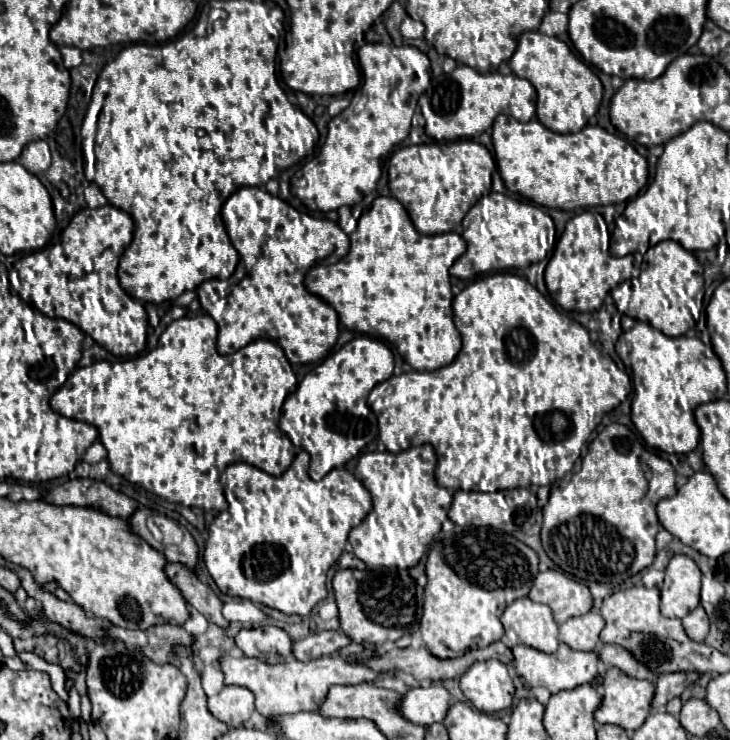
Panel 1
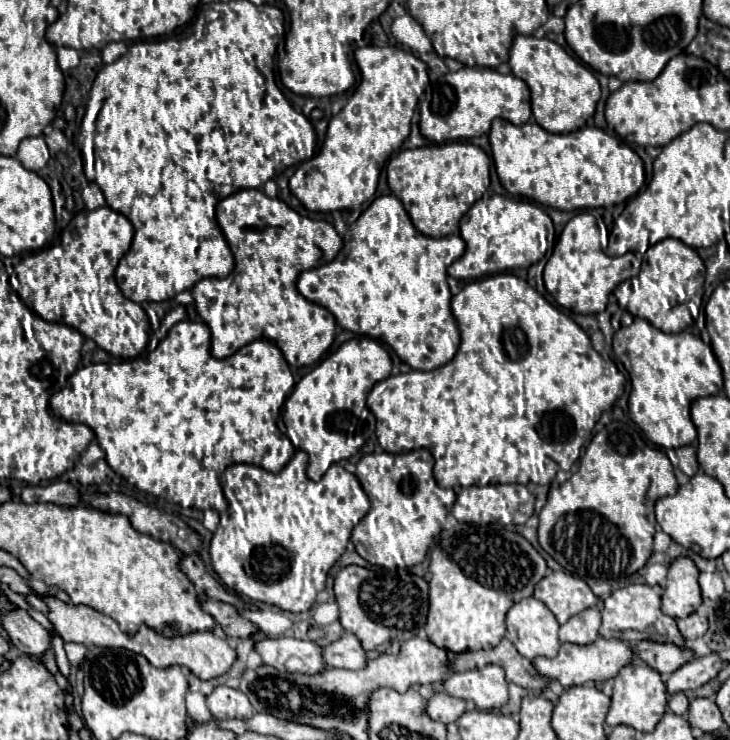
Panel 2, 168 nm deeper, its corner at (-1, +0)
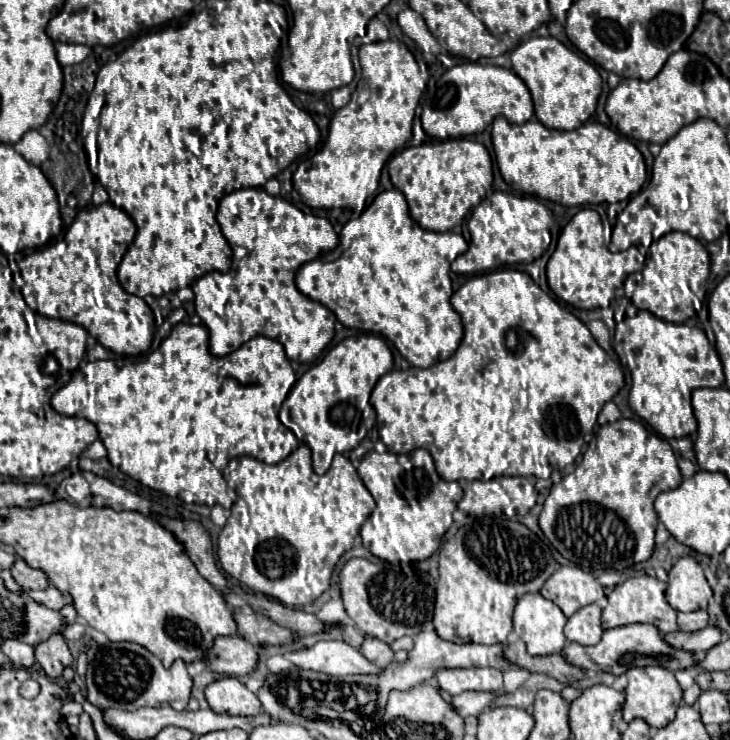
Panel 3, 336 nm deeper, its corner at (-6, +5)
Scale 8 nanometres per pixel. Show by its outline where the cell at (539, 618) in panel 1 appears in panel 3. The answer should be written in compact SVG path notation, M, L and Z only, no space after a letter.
M526 593L514 609L514 631L518 633L518 637L526 643L528 653L530 655L552 655L552 653L560 653L566 645L566 637L564 637L564 625L566 625L566 615L562 613L562 609L544 599L540 593Z

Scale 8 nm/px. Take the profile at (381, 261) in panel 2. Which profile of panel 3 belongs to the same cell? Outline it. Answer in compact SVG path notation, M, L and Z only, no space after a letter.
M390 189L378 193L358 219L344 225L340 243L334 251L304 263L296 271L296 287L312 301L328 307L342 325L388 339L410 365L424 369L438 361L446 361L462 341L462 321L450 305L452 281L448 273L450 263L466 249L468 243L464 237L454 231L434 233L422 229L410 217L404 195L398 189Z

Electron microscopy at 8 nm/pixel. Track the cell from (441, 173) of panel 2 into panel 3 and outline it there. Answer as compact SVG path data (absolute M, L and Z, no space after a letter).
M466 138L447 139L438 143L424 143L420 146L408 146L397 151L388 163L390 181L396 189L400 189L408 201L410 217L428 231L452 231L464 219L464 215L480 203L486 195L486 189L492 185L492 159L482 143L476 143Z

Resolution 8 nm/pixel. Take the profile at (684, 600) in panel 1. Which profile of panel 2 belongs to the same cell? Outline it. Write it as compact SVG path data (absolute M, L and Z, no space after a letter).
M679 556L671 562L663 592L663 614L671 618L685 618L701 606L701 590L697 578L699 570L691 558Z

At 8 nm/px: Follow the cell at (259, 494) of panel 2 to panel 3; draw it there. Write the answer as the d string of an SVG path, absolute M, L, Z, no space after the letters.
M304 443L276 465L262 463L254 457L236 457L228 465L226 481L246 501L250 525L246 533L220 533L218 559L222 569L240 583L248 585L252 591L274 597L290 607L310 605L330 587L334 565L352 547L354 535L360 533L362 523L374 509L372 495L360 481L348 458L336 453L326 475L316 475L312 471L310 449Z

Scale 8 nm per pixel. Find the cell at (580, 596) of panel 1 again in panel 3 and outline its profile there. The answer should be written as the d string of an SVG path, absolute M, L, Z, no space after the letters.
M564 565L544 583L540 595L554 601L570 617L578 609L604 599L604 589L592 573L578 565Z

